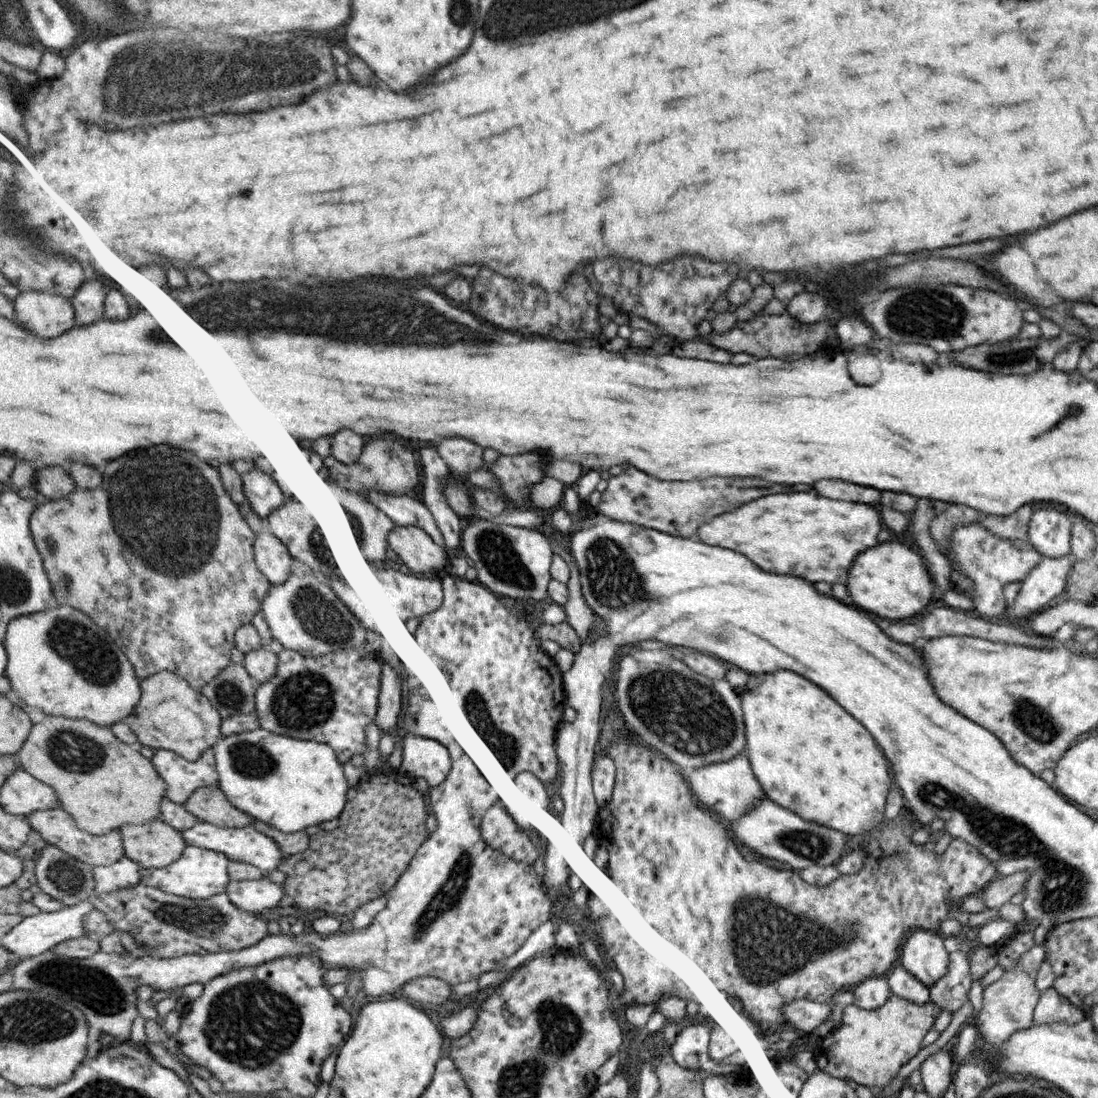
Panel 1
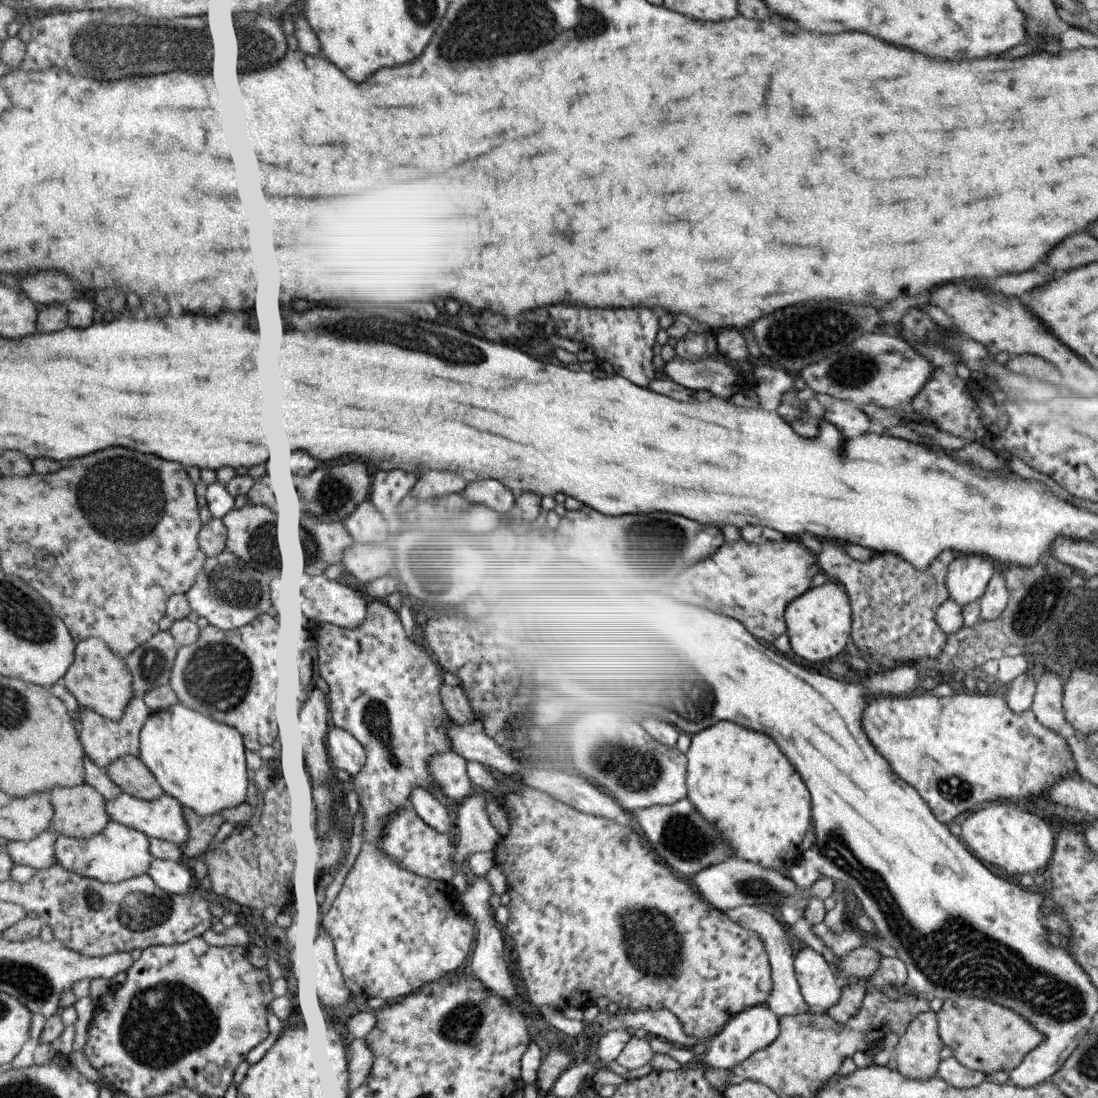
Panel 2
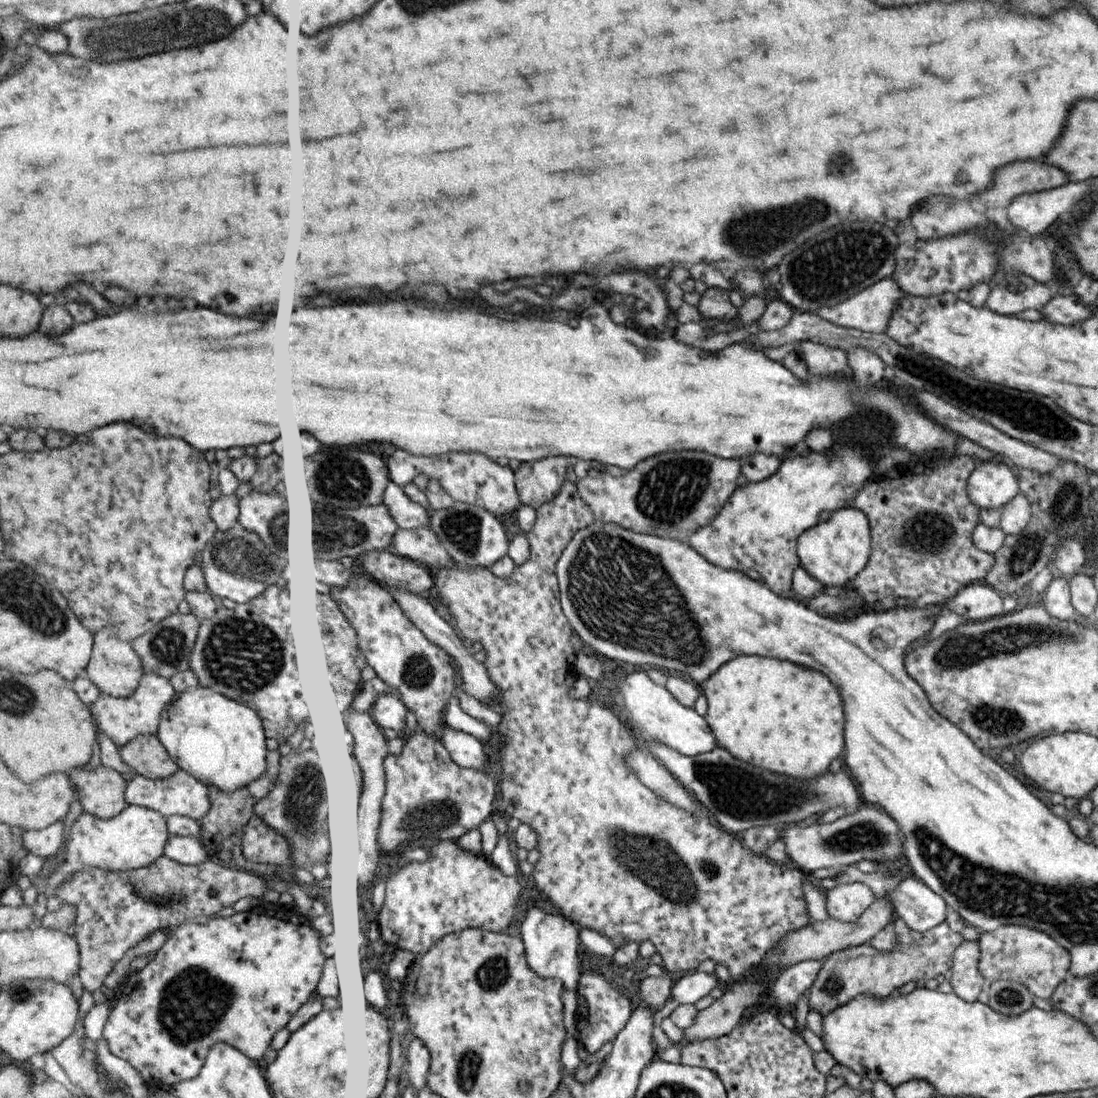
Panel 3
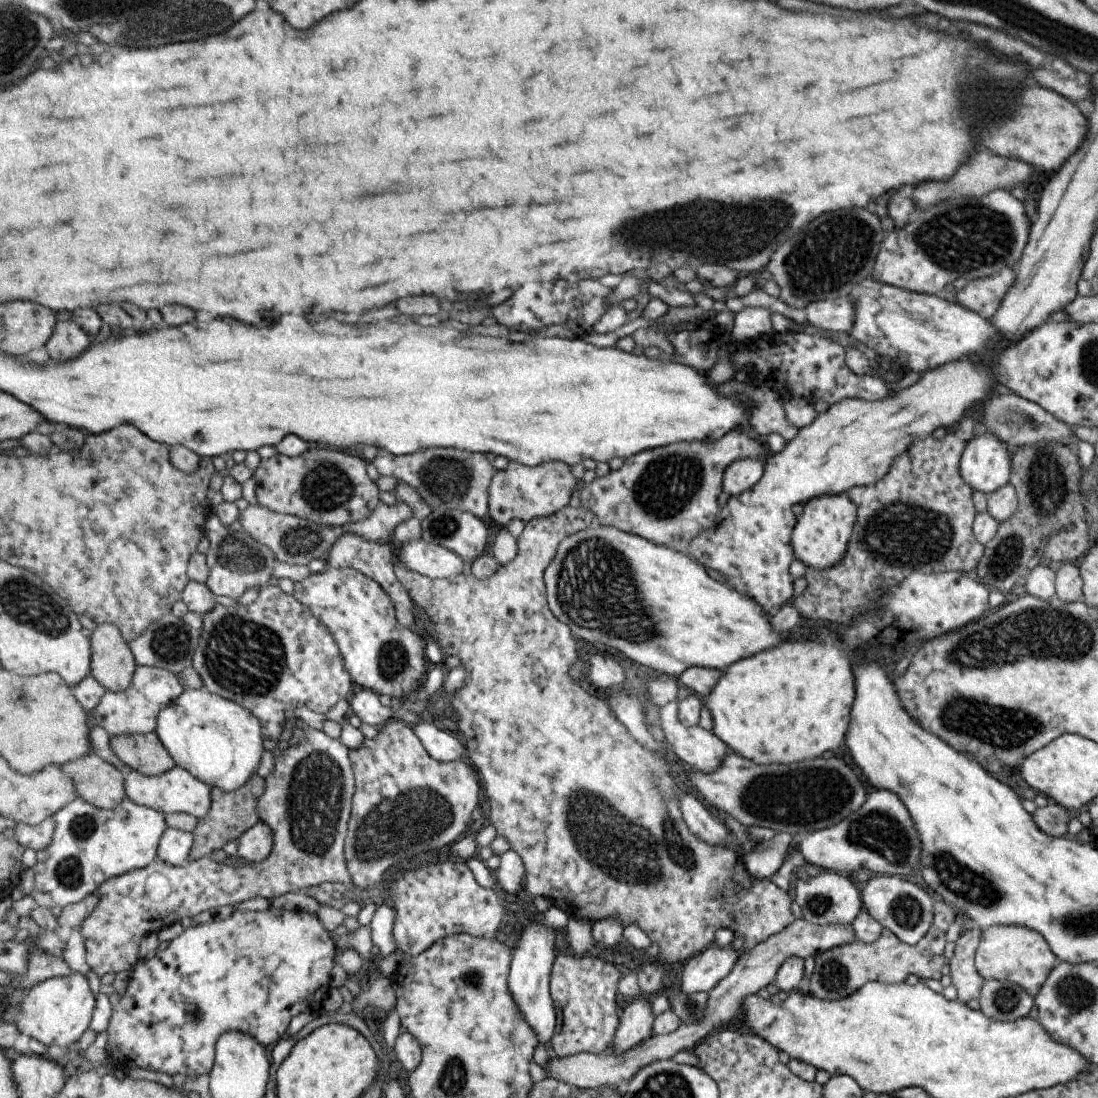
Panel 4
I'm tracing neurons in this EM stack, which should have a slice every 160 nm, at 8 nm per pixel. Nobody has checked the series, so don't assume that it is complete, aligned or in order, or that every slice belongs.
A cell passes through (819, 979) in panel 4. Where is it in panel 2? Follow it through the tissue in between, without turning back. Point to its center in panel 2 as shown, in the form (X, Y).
(809, 1048)

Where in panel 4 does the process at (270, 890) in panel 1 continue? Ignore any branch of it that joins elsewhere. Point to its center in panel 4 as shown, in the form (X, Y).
(176, 848)

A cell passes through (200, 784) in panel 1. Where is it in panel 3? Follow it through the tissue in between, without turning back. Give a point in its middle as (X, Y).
(139, 715)

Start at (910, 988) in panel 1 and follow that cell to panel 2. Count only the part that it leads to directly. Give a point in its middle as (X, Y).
(785, 999)

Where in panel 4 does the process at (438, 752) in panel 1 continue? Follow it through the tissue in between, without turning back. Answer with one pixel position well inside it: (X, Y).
(366, 705)

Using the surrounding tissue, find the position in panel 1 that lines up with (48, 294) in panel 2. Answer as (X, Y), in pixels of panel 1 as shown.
(80, 307)

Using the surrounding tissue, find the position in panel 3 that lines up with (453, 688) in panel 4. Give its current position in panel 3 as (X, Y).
(466, 687)

